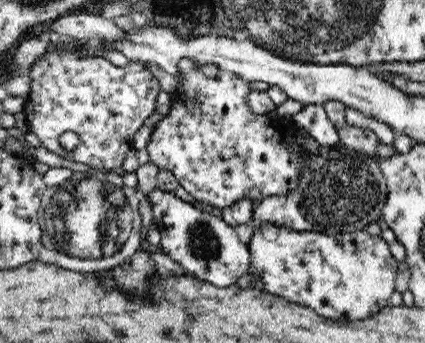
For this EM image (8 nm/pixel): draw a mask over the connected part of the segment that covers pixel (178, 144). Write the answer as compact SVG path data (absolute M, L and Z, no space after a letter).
M181 59L179 70L178 87L171 93L170 112L153 129L146 147L150 162L171 171L194 200L208 203L213 208L226 209L245 197L258 203L266 196L296 189L306 156L314 157L320 152L310 154L297 144L298 129L293 122L289 118L271 120L265 114L251 112L246 105L250 84L237 74L221 70L214 64L199 66L191 59Z

